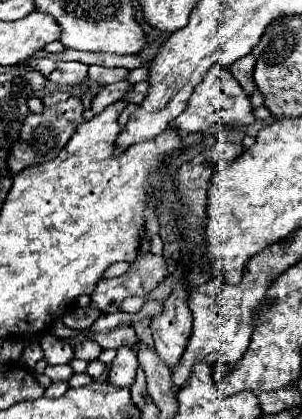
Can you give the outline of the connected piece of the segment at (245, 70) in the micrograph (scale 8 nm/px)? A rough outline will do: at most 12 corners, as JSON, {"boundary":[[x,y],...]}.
{"boundary":[[245,55],[229,69],[241,83],[253,107],[263,105],[263,95],[253,81],[255,57]]}

